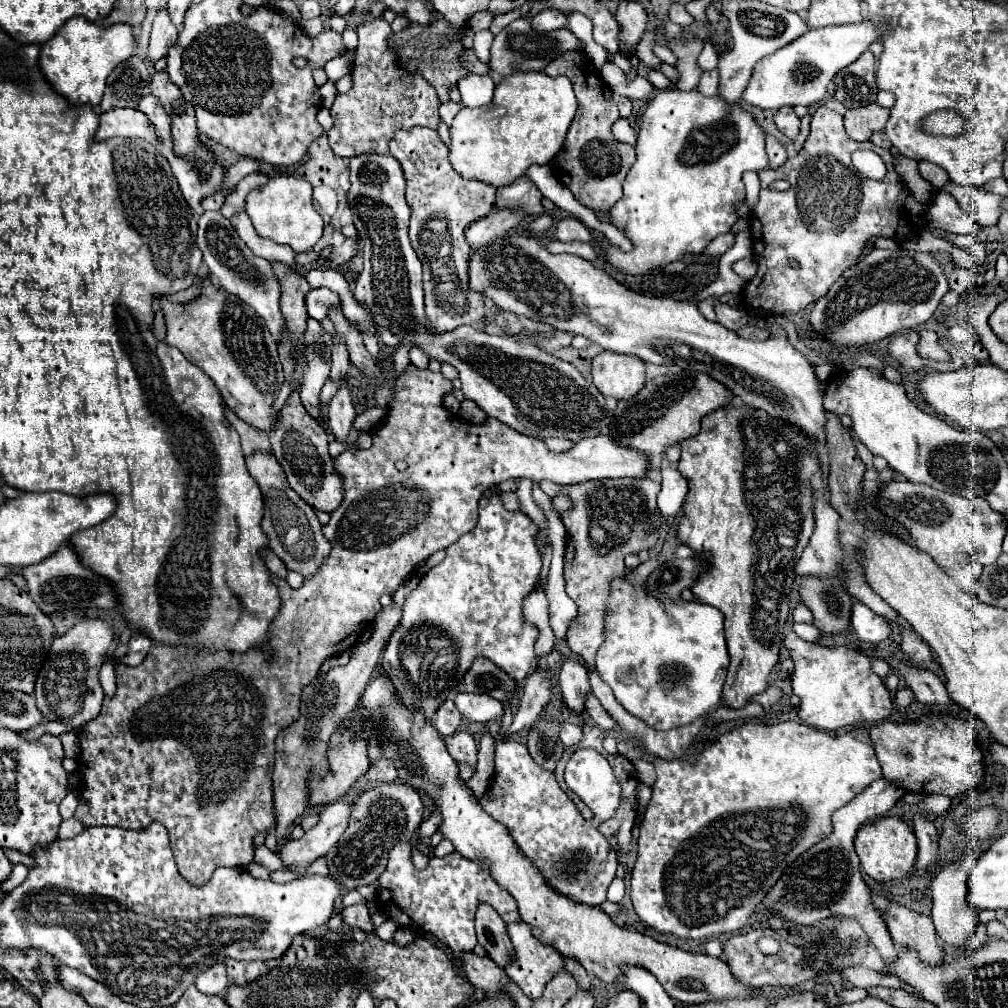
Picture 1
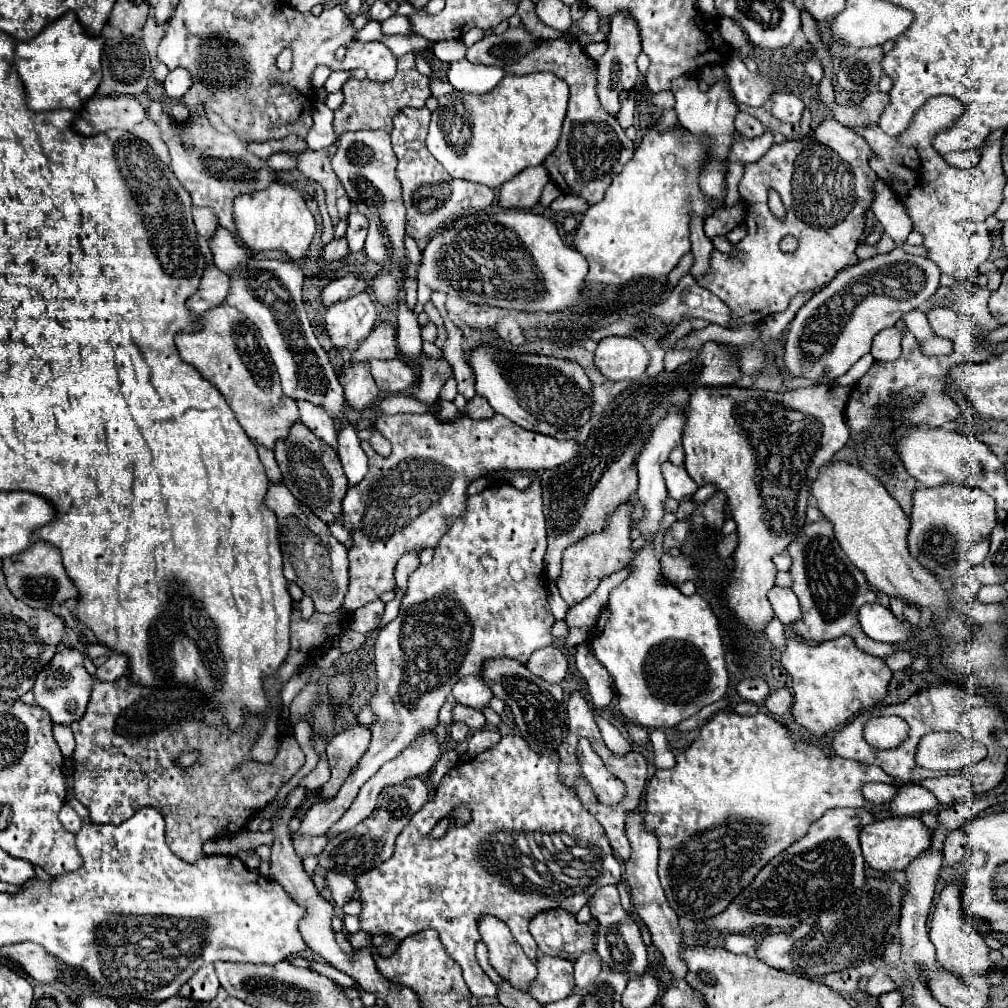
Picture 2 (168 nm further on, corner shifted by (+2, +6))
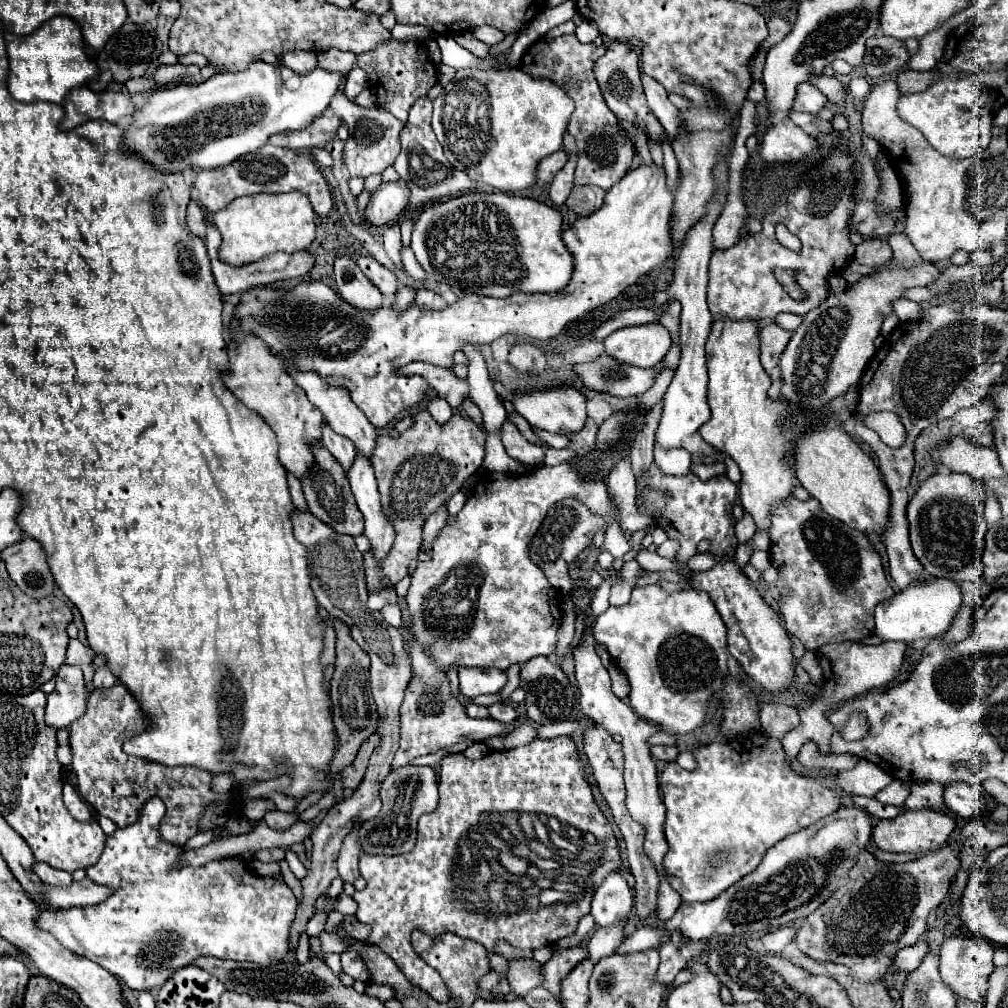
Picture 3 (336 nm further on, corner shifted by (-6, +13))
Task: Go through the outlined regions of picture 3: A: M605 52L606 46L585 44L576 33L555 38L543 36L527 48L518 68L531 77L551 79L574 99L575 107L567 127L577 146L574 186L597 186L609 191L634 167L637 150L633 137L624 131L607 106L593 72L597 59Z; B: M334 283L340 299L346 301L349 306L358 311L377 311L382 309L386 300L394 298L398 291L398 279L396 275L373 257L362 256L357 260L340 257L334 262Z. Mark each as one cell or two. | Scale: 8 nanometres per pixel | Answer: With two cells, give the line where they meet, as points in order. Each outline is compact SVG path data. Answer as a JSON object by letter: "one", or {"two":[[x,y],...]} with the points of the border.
{"A":"one","B":{"two":[[356,260],[355,265],[381,293],[385,300]]}}

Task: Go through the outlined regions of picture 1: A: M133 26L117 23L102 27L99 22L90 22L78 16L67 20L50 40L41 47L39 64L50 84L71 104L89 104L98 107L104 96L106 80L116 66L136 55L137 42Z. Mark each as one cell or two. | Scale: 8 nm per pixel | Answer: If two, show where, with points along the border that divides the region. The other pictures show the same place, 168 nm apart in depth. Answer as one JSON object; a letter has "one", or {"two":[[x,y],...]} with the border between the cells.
{"A":"one"}

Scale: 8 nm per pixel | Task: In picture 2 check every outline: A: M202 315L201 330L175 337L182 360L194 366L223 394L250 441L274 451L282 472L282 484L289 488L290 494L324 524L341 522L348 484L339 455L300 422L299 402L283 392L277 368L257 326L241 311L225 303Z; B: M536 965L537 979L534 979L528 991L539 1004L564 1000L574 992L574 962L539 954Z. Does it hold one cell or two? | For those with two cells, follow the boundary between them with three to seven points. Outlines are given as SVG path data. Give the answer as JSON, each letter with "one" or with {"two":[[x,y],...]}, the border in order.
{"A":{"two":[[299,421],[288,431],[284,439],[278,440],[275,443],[274,450]]},"B":"one"}

